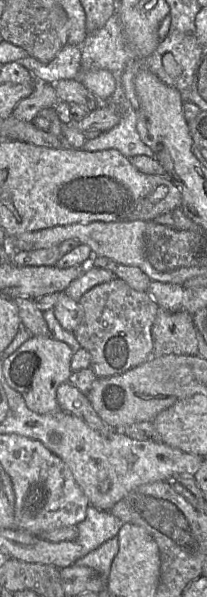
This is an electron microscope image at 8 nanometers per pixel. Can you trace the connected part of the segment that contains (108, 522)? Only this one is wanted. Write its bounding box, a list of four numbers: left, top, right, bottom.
[75,505,124,554]

